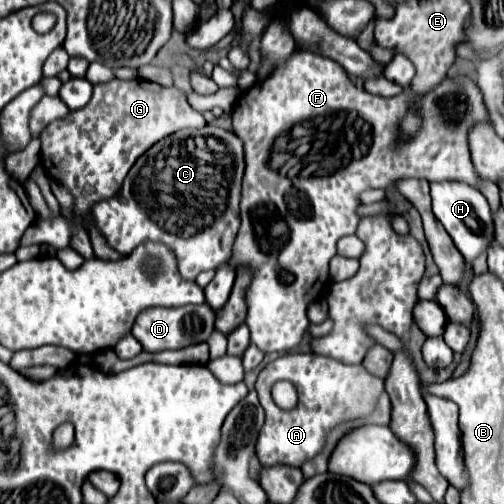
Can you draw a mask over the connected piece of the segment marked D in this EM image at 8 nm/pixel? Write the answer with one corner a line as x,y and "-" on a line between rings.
208,304
182,306
182,308
148,308
136,318
132,328
134,338
142,344
146,352
180,350
190,344
206,342
212,332
214,332
214,310

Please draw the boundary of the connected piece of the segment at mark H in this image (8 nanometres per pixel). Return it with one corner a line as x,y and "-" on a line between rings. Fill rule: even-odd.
432,182
430,184
432,194
432,212
438,218
438,222
446,228
450,238
454,240
456,248
464,256
464,260
470,264
482,250
486,250
494,238
494,224
490,216
490,206
484,198
484,194
462,182

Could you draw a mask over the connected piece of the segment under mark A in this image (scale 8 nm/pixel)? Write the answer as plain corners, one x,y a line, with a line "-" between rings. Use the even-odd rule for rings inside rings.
286,354
280,360
270,362
256,380
256,392
260,398
262,408
266,410
266,422
258,436
256,454
262,466
274,464
288,464
288,466
302,466
302,462
314,458
322,446
328,430
340,424
342,420
362,418
368,416
380,392
384,390
384,380
372,376
362,364
350,366
342,364
328,356
318,354
-
278,380
294,382
298,390
298,406
294,410
282,410
274,404
270,390
272,384

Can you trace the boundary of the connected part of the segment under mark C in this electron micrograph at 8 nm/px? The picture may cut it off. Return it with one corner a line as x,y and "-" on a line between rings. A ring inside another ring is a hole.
210,126
204,140
218,136
222,142
214,138
218,150
206,144
204,154
194,142
196,136
202,136
200,132
202,130
182,130
156,142
136,160
124,180
122,192
92,208
98,230
118,254
128,256
144,240
160,240
174,250
180,274
186,280
194,280
200,272
216,270
226,264
240,228
238,200
244,176
242,142
232,136
232,132
-
166,226
172,230
164,232

